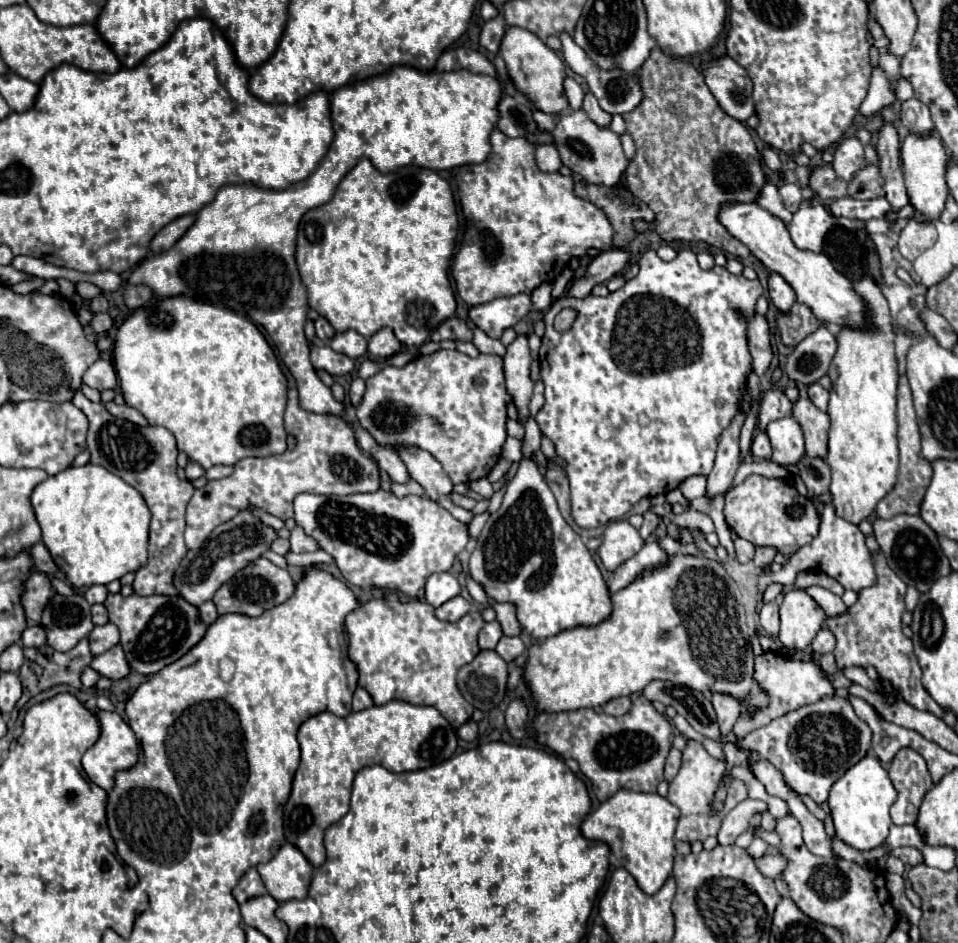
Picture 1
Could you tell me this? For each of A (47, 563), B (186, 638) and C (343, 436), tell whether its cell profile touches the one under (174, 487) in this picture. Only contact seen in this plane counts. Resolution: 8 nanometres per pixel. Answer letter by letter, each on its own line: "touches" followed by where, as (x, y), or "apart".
A: apart
B: touches (154, 594)
C: touches (185, 521)

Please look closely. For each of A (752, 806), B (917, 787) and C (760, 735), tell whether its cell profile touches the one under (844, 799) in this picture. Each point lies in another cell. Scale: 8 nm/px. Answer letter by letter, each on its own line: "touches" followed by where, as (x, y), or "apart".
A: apart
B: touches (896, 793)
C: touches (844, 773)

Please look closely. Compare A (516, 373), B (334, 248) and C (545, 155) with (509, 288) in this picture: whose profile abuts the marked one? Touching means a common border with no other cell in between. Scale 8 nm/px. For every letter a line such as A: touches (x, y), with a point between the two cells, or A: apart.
A: apart
B: touches (450, 265)
C: touches (538, 166)

